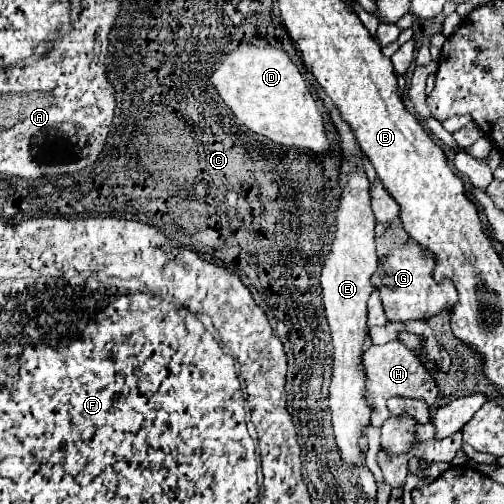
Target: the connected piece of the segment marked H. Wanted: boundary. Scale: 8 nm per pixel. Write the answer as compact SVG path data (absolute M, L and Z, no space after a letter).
M392 340L382 346L370 346L362 356L362 364L366 374L366 400L372 408L372 418L370 418L372 426L382 426L382 422L390 418L386 402L392 396L404 396L404 398L430 396L427 400L431 399L431 405L436 405L438 391L434 376L422 362L418 362L416 354L410 352L402 342Z

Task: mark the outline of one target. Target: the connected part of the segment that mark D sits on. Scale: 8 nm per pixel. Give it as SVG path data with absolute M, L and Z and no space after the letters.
M242 44L236 50L232 50L220 64L218 70L212 72L210 82L214 84L216 92L222 94L222 100L226 106L234 112L234 116L244 124L248 130L262 134L270 138L272 142L278 142L282 146L290 148L306 148L314 152L326 152L328 140L324 134L324 122L316 108L316 100L312 98L310 90L306 88L306 80L300 74L300 68L288 58L288 54L274 46L254 46L254 44Z

